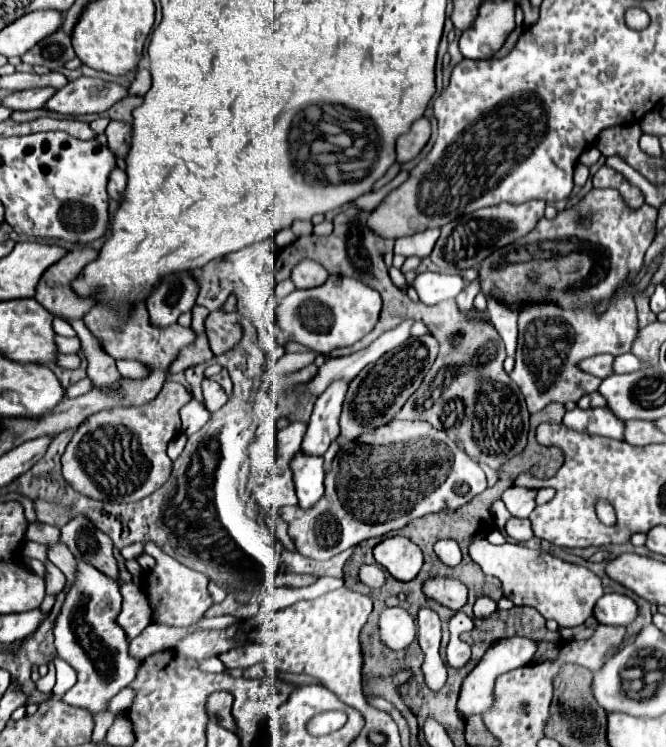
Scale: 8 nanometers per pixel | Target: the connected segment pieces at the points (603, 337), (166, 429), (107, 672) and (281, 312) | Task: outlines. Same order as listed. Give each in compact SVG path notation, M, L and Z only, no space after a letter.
M624 289L616 291L616 295L620 295L620 299L610 305L604 315L596 315L594 307L588 307L588 311L560 311L552 303L544 303L544 307L526 307L520 311L516 367L510 373L510 379L520 387L530 413L538 413L550 403L564 405L568 401L578 401L598 389L602 379L584 373L578 367L582 359L598 353L622 355L632 351L632 343L638 335L636 305Z
M166 381L158 397L140 407L116 407L90 415L70 439L62 455L62 473L72 489L84 497L110 503L138 501L160 489L172 475L166 445L180 433L178 411L192 393L174 381Z
M78 561L76 583L72 591L68 591L64 607L56 619L54 645L58 655L78 673L76 685L62 697L62 701L82 707L92 715L108 711L110 699L134 681L140 667L140 661L129 654L128 637L116 620L121 605L120 585L106 575L100 575L94 567L88 567L88 563Z
M330 275L326 283L312 289L296 289L278 303L276 309L276 343L298 341L318 353L346 347L360 341L372 331L382 307L380 293L360 279Z

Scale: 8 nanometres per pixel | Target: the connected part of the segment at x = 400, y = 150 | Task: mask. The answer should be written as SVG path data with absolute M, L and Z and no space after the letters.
M420 117L418 121L414 121L414 125L408 133L398 137L396 161L398 163L412 161L422 151L422 147L428 143L428 139L430 139L430 121L426 117Z

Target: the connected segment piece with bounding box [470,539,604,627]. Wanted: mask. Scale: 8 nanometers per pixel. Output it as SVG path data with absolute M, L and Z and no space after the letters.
M476 539L470 545L470 557L486 575L492 575L502 583L502 593L506 599L510 599L514 605L534 607L544 619L558 621L560 627L582 625L590 617L596 601L604 595L602 579L594 571L524 545L492 545L486 539Z

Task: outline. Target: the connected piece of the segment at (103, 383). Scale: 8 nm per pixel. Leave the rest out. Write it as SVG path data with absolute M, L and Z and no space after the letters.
M67 321L74 327L80 343L82 343L82 353L88 361L88 377L92 379L94 387L114 387L116 381L120 379L120 373L116 369L116 361L114 357L110 357L100 341L96 339L96 335L92 335L92 331L82 323L82 321Z

